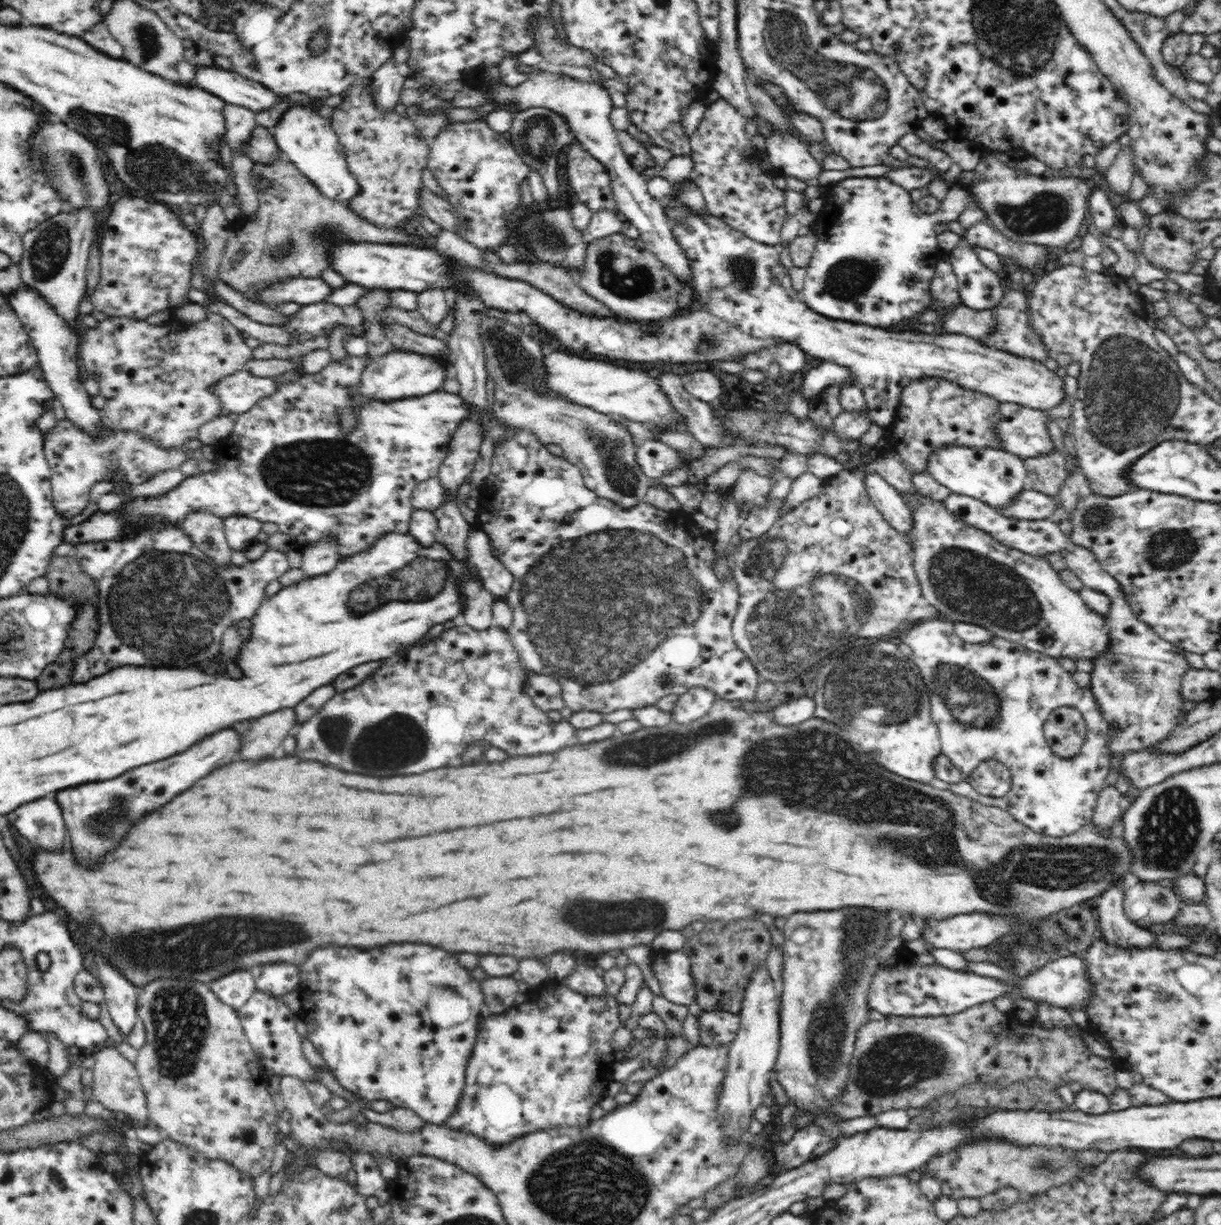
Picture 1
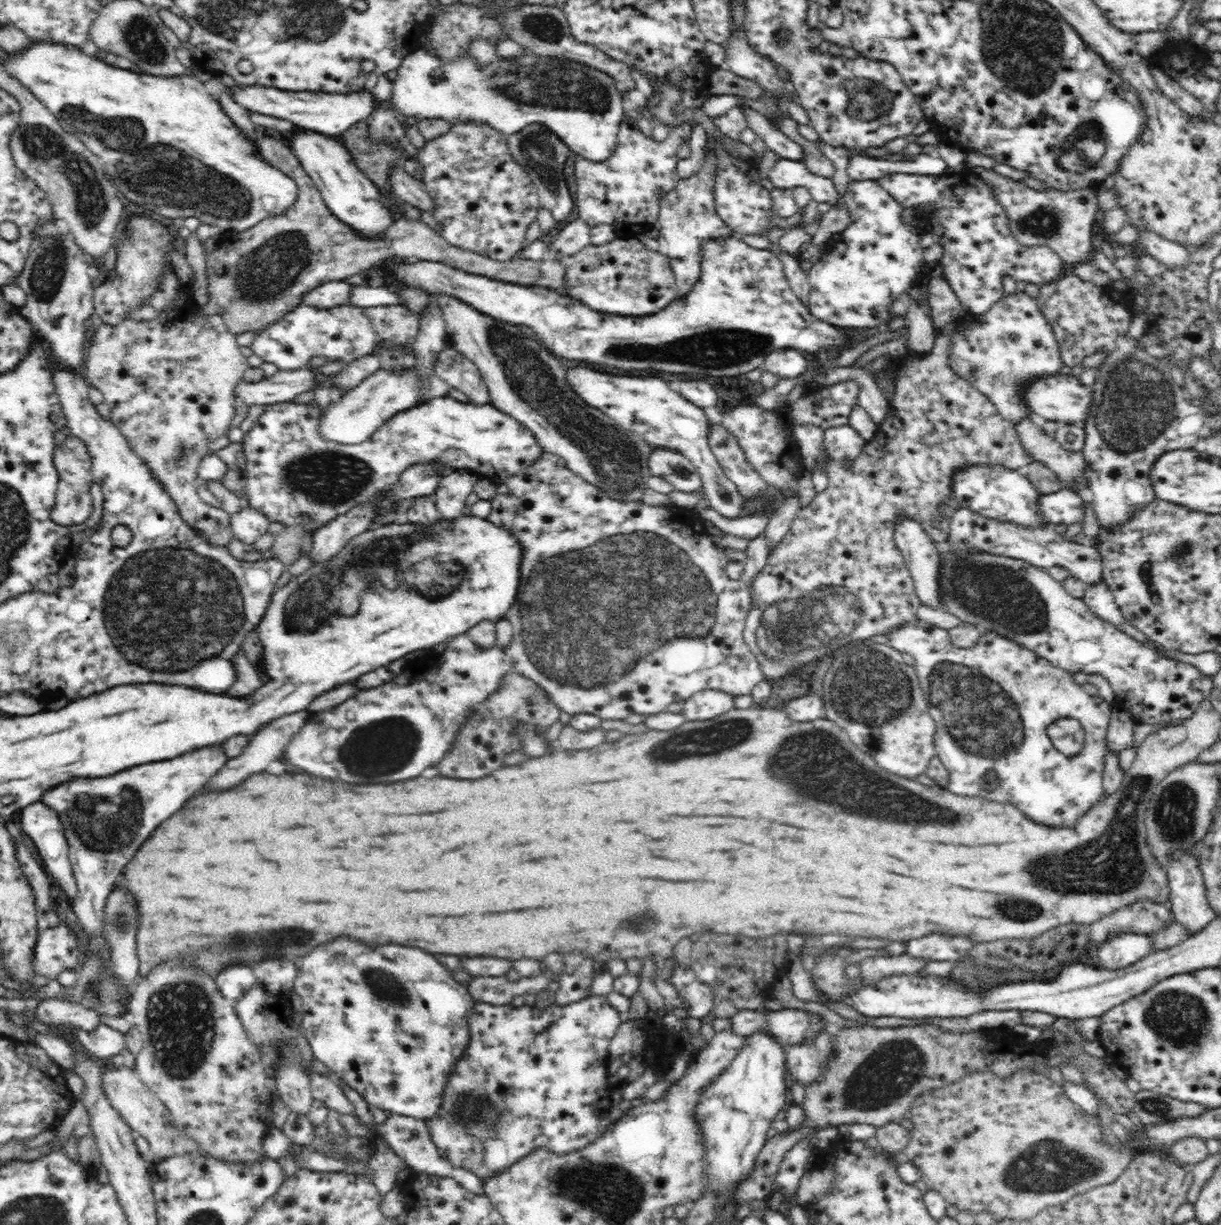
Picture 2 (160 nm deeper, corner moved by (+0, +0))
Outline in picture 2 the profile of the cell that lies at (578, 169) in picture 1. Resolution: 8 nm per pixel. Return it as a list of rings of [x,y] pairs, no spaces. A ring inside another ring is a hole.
[[[625,116],[619,127],[617,147],[608,161],[591,162],[580,156],[576,160],[576,200],[574,204],[578,208],[579,217],[591,227],[598,226],[598,224],[613,226],[616,237],[620,239],[637,239],[639,234],[646,233],[655,227],[661,197],[670,190],[674,191],[681,182],[680,176],[676,173],[679,162],[676,150],[680,143],[689,140],[692,130],[692,125],[680,124],[672,128],[663,142],[656,142],[649,134],[643,133],[639,122],[632,117]]]

